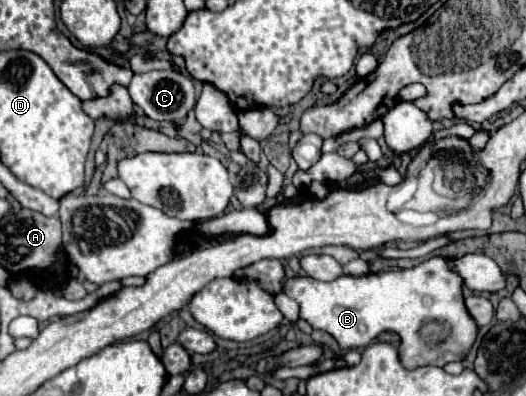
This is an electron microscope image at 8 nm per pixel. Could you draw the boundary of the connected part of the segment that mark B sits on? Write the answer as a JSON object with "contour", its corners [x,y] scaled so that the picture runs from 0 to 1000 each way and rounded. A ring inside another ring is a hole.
{"contour":[[[817,652],[817,657],[810,657],[810,662],[802,662],[802,667],[787,672],[787,677],[776,677],[776,682],[738,682],[738,687],[692,692],[692,697],[658,697],[658,692],[654,692],[654,697],[643,697],[639,707],[631,707],[631,712],[608,712],[608,707],[597,707],[597,702],[589,702],[589,697],[559,697],[559,702],[548,702],[548,707],[540,712],[540,737],[544,737],[555,758],[567,763],[567,773],[570,773],[570,803],[582,808],[593,828],[605,828],[605,833],[616,833],[616,838],[631,843],[650,884],[696,879],[696,874],[707,864],[707,854],[715,854],[719,843],[726,843],[726,833],[730,833],[730,838],[734,838],[734,833],[738,833],[738,838],[753,838],[753,843],[764,854],[764,869],[760,869],[760,899],[764,899],[764,919],[768,919],[772,929],[791,929],[791,924],[810,924],[810,919],[821,919],[821,924],[844,924],[848,914],[878,909],[878,904],[886,899],[886,889],[894,884],[897,864],[905,859],[905,813],[894,803],[894,793],[890,793],[890,783],[886,783],[886,773],[882,773],[882,753],[878,753],[878,702],[875,702],[863,682],[852,677],[848,652]],[[817,803],[840,808],[844,823],[848,823],[848,854],[840,854],[840,874],[810,874],[810,864],[802,864],[802,854],[795,854],[795,833],[802,833],[802,813],[817,813]]]}

